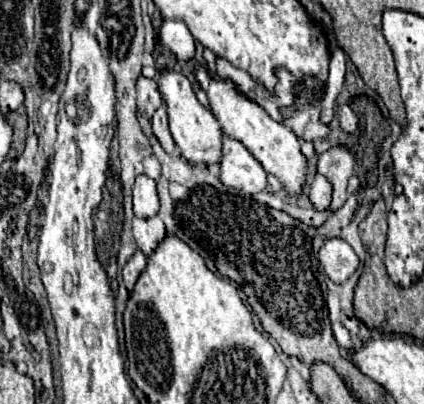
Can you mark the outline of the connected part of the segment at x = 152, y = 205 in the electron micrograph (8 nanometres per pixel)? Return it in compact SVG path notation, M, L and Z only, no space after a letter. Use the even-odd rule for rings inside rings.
M140 174L134 184L134 214L140 218L156 216L158 212L158 194L156 182L146 174Z

